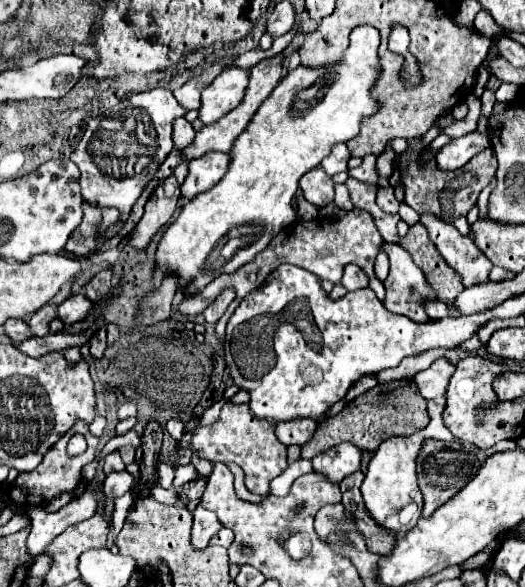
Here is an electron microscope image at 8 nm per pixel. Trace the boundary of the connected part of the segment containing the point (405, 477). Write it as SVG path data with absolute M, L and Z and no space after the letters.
M435 405L435 409L441 409L437 415L437 419L431 417L429 425L423 431L417 431L409 437L391 437L385 439L379 449L373 453L369 465L367 465L367 473L361 485L361 493L363 493L363 501L371 513L371 517L395 531L395 533L403 533L415 527L417 519L421 517L421 509L423 509L423 495L419 493L419 485L417 485L417 473L415 473L415 461L419 457L419 449L423 449L423 441L429 439L441 439L441 441L453 441L451 431L443 425L443 407Z

